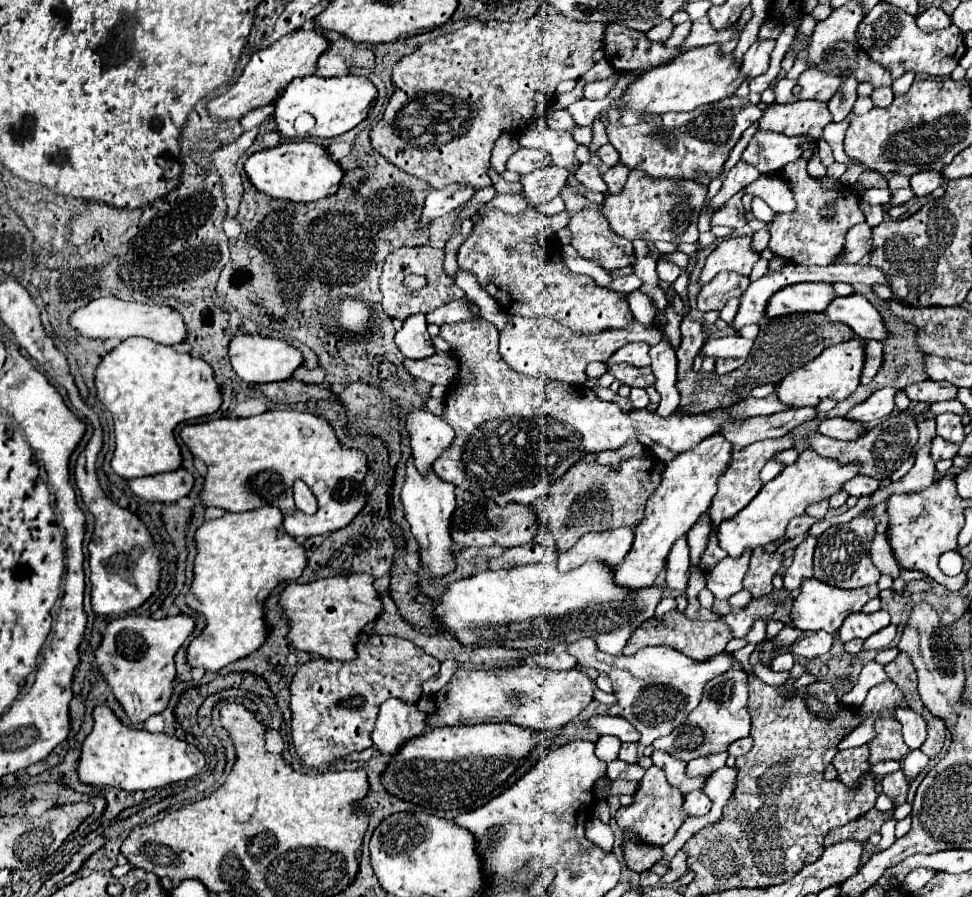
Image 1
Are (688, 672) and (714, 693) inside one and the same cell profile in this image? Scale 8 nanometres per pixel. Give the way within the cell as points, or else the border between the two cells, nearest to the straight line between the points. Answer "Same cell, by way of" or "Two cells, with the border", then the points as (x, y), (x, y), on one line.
Two cells, with the border (673, 730), (676, 730), (677, 726), (683, 725), (689, 714), (699, 705), (705, 684), (708, 684), (713, 678), (724, 674), (727, 670), (732, 669)

